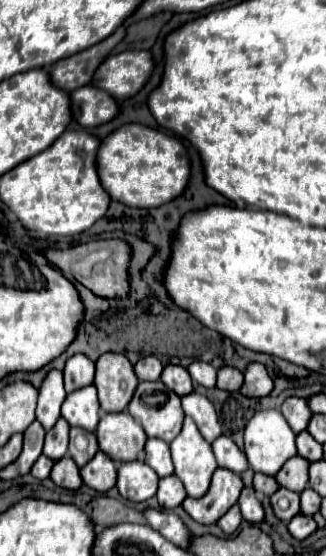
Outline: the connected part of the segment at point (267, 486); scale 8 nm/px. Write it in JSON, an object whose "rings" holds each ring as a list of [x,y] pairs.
{"rings":[[[256,473],[256,475],[254,475],[254,489],[270,497],[270,495],[278,489],[278,485],[276,485],[276,479],[274,479],[274,477],[270,477],[270,475],[262,475],[262,473]]]}

